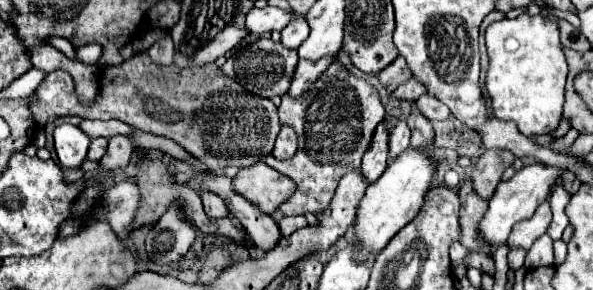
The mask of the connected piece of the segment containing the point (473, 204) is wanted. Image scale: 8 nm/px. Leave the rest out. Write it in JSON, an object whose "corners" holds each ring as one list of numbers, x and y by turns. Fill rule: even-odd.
{"corners":[[464,181,464,185,458,189,458,197,460,197,460,243,468,251,480,251,492,257,492,253,488,253,488,249,484,249,480,241,476,241,476,225,480,223,480,217,484,217,488,203,474,193,470,181]]}

